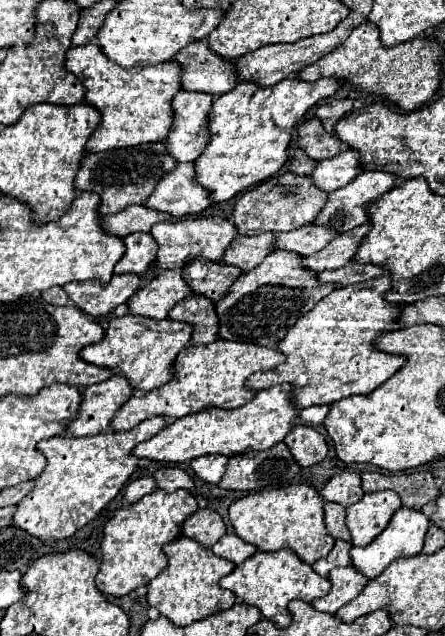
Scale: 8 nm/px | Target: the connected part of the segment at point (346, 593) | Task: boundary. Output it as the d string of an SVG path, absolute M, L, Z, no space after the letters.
M336 567L330 571L332 589L328 595L312 601L312 605L318 611L324 613L336 613L342 605L350 603L354 597L360 595L364 585L368 583L368 577L362 577L362 573L356 573L356 569L348 567Z

